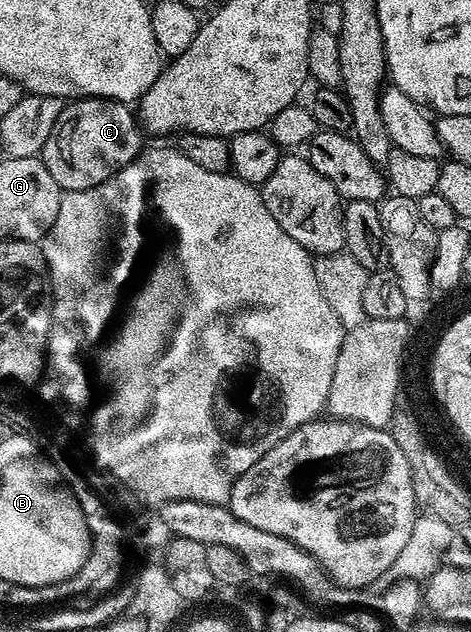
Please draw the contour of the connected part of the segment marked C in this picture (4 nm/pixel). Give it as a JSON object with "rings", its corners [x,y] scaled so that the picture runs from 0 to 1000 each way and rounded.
{"rings":[[[172,153],[153,158],[149,163],[136,165],[130,182],[121,182],[121,195],[113,195],[113,207],[104,214],[104,220],[96,220],[96,233],[87,244],[87,253],[96,258],[96,266],[102,267],[104,277],[113,277],[113,290],[125,293],[127,301],[134,302],[180,302],[189,296],[206,296],[214,290],[223,290],[234,280],[246,280],[246,277],[261,269],[270,261],[282,258],[282,252],[293,248],[308,234],[308,212],[295,196],[295,187],[289,174],[280,171],[272,161],[265,160],[234,160],[221,153]]]}

